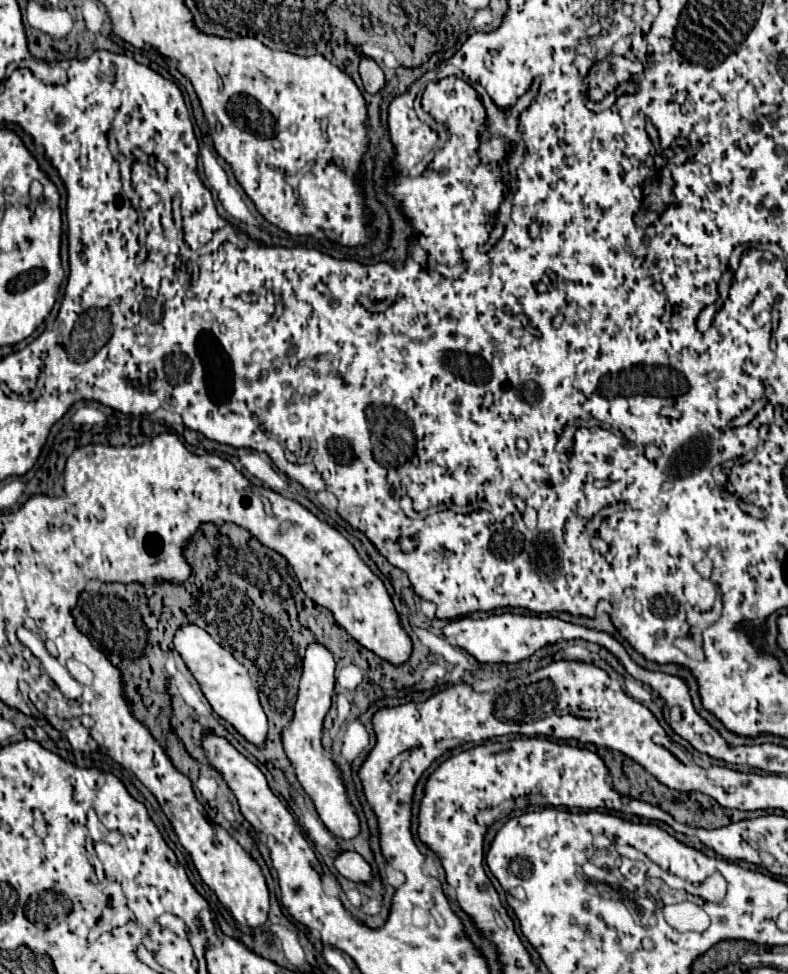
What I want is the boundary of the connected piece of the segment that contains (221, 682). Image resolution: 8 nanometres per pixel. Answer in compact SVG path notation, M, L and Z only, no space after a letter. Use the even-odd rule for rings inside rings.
M186 623L180 625L174 633L174 647L184 659L186 667L198 681L204 697L212 705L214 713L218 713L222 719L226 719L242 737L246 737L250 743L260 745L266 739L268 733L268 721L262 711L262 705L258 701L258 691L252 685L252 679L242 663L238 663L222 645L218 645L204 629L198 625Z

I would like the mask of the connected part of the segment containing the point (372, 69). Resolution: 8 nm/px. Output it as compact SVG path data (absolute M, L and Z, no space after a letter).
M354 47L354 51L356 51L356 55L360 57L360 73L362 73L364 89L366 89L368 93L380 91L380 87L384 85L384 73L382 73L380 65L378 65L376 61L372 61L370 57L366 57L360 47Z

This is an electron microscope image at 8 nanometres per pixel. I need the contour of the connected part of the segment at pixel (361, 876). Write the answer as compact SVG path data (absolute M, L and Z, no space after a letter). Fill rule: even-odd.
M352 851L338 853L334 865L350 881L362 881L362 883L366 883L372 877L370 865L358 853L352 853Z

